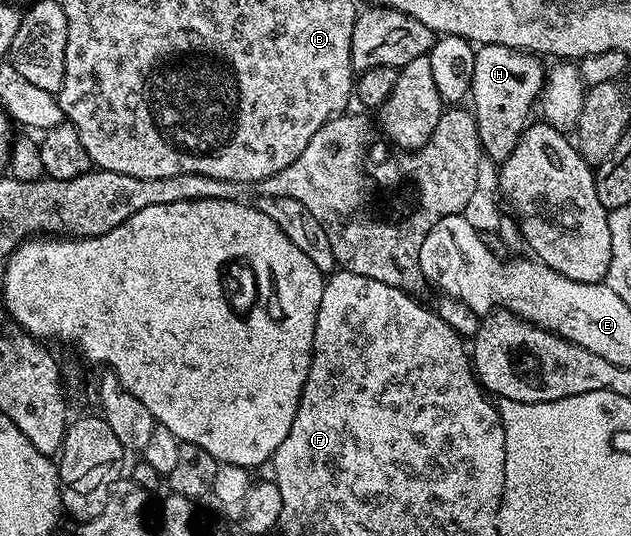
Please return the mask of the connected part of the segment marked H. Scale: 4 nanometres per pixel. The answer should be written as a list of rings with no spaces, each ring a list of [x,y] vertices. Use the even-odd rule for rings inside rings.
[[[491,43],[475,50],[469,98],[474,99],[472,114],[478,126],[478,143],[482,146],[482,154],[495,165],[501,165],[512,149],[516,149],[518,138],[528,126],[526,117],[530,107],[532,111],[538,96],[542,94],[544,67],[537,61],[533,54]]]

